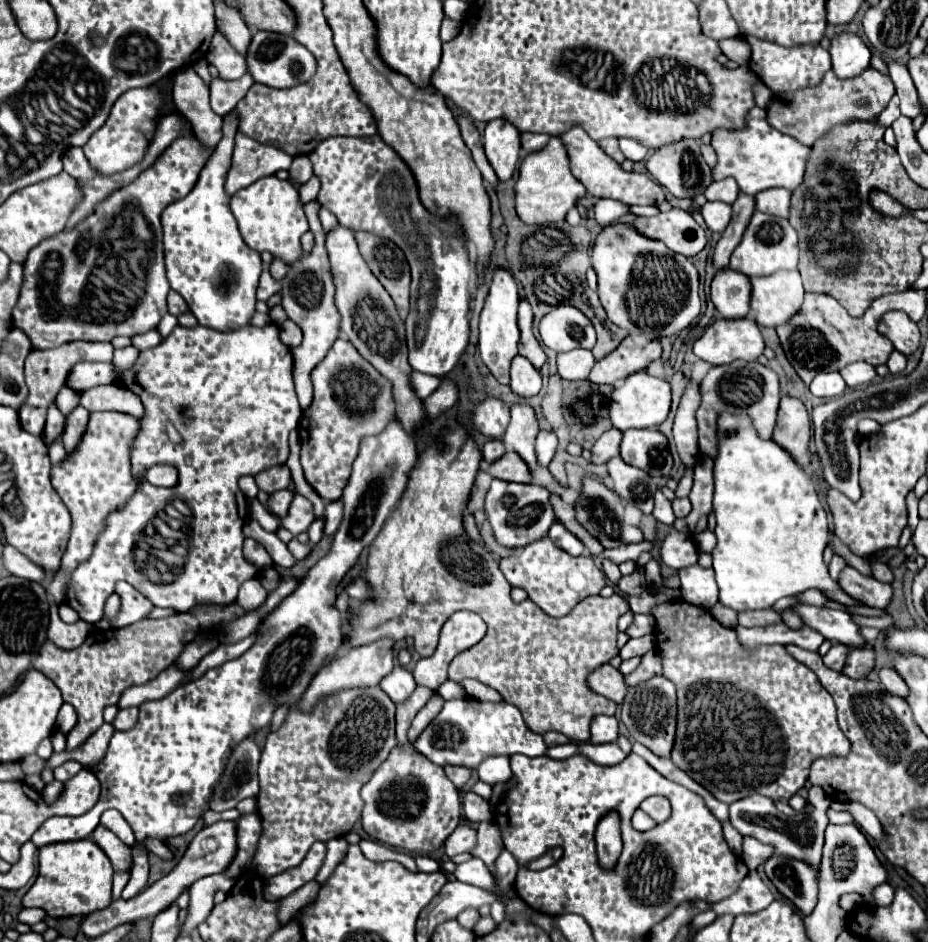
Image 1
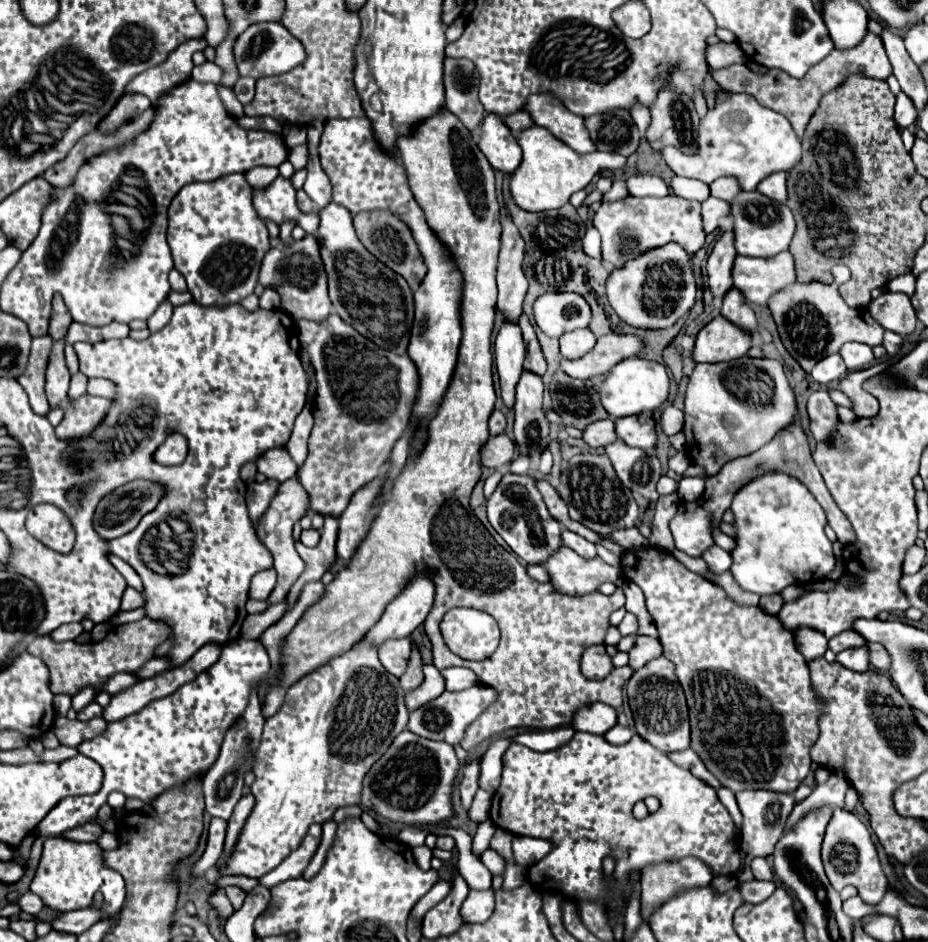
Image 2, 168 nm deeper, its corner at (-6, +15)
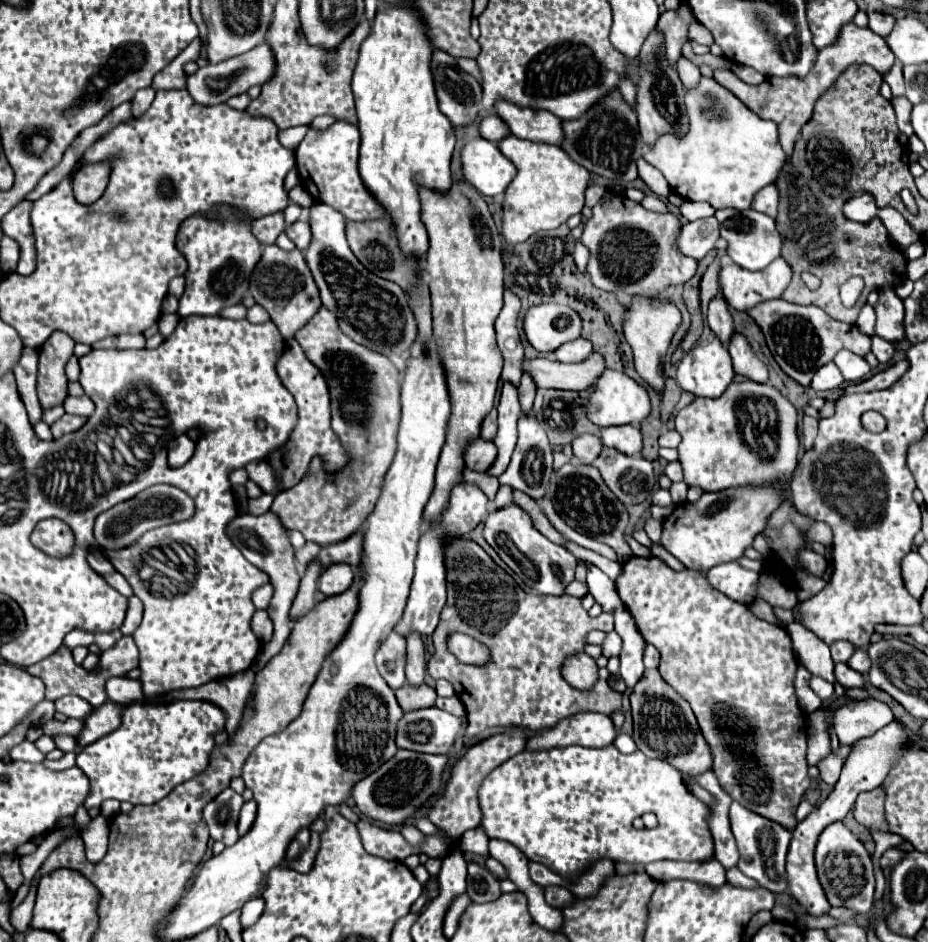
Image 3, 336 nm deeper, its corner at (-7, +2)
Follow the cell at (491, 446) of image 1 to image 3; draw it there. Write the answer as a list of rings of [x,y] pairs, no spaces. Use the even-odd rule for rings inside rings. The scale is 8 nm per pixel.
[[[492,409],[492,411],[484,417],[484,421],[482,421],[482,425],[480,425],[480,437],[482,437],[482,439],[490,441],[490,439],[494,437],[494,433],[496,433],[496,409]]]

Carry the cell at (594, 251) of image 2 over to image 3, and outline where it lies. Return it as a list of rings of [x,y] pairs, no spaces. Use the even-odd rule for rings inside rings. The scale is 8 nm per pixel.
[[[578,241],[578,243],[576,243],[576,247],[574,247],[574,251],[572,251],[572,259],[574,259],[574,263],[576,263],[578,271],[586,271],[588,257],[590,257],[588,249],[586,249],[586,247],[584,247],[584,245]]]

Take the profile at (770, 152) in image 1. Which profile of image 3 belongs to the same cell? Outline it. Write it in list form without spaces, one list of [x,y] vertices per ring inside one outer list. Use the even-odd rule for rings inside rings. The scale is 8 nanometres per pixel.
[[[702,79],[696,89],[686,89],[686,109],[690,127],[678,137],[664,133],[652,147],[646,149],[644,159],[654,165],[668,181],[672,193],[688,201],[706,201],[714,209],[748,209],[752,197],[766,185],[774,183],[780,165],[788,159],[778,143],[778,129],[772,121],[760,119],[728,89],[714,79]],[[708,101],[720,101],[724,117],[708,117]]]

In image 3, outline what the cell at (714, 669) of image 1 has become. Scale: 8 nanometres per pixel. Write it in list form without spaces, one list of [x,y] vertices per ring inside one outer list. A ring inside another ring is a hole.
[[[630,557],[616,579],[620,599],[628,607],[642,637],[660,651],[662,679],[690,703],[698,725],[712,747],[714,767],[722,789],[742,807],[786,827],[796,827],[796,807],[810,785],[806,763],[806,717],[794,693],[796,655],[786,629],[758,619],[748,607],[732,603],[712,589],[706,573],[696,569],[672,571],[654,557]]]

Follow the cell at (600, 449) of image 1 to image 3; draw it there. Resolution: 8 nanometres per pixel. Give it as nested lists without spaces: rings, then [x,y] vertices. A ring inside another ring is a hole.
[[[580,435],[572,441],[572,451],[574,451],[574,457],[580,461],[580,463],[592,463],[598,455],[600,455],[600,439],[594,437],[594,435]]]

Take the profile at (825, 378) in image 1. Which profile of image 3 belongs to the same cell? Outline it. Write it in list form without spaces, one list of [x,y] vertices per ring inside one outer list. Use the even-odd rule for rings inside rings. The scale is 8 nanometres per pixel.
[[[828,363],[824,367],[820,367],[810,383],[810,387],[816,393],[824,393],[824,391],[834,391],[844,383],[844,377],[840,373],[840,369],[834,363]]]

